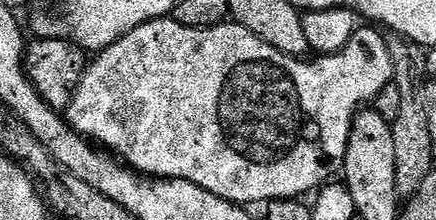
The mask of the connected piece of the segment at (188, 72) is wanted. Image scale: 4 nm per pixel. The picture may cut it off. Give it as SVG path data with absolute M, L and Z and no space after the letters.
M173 17L157 18L151 22L140 24L132 28L120 40L116 40L108 49L97 51L98 58L87 65L82 73L82 79L64 110L64 117L72 129L83 138L89 138L99 147L105 148L109 153L117 156L131 170L151 178L175 178L176 180L192 180L192 184L200 184L208 192L220 196L224 200L235 204L247 204L246 202L262 202L269 204L279 200L298 200L309 190L317 191L327 185L334 173L336 175L343 169L345 154L348 152L349 136L353 128L353 120L360 110L367 104L373 103L374 97L391 85L394 81L394 69L392 60L388 56L388 44L383 35L376 31L366 31L360 28L344 44L339 54L324 54L315 57L315 62L306 58L293 58L260 40L248 28L238 25L233 20L221 22L219 26L213 26L207 30L200 28L184 28L184 24L176 24Z

